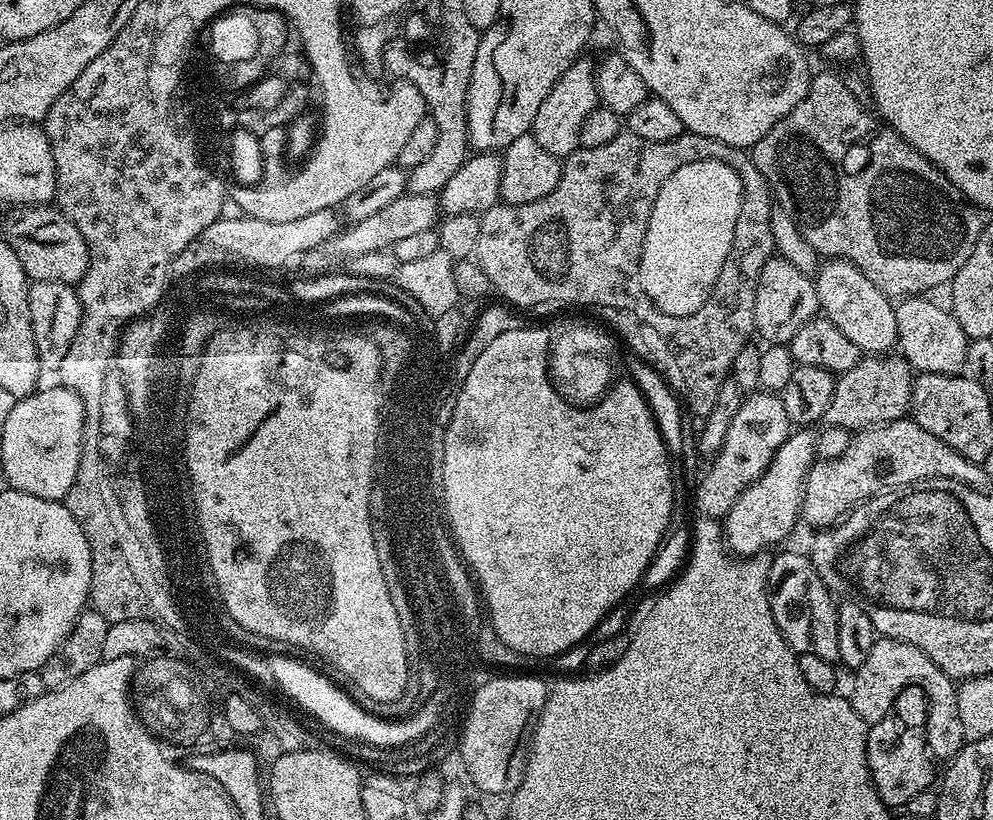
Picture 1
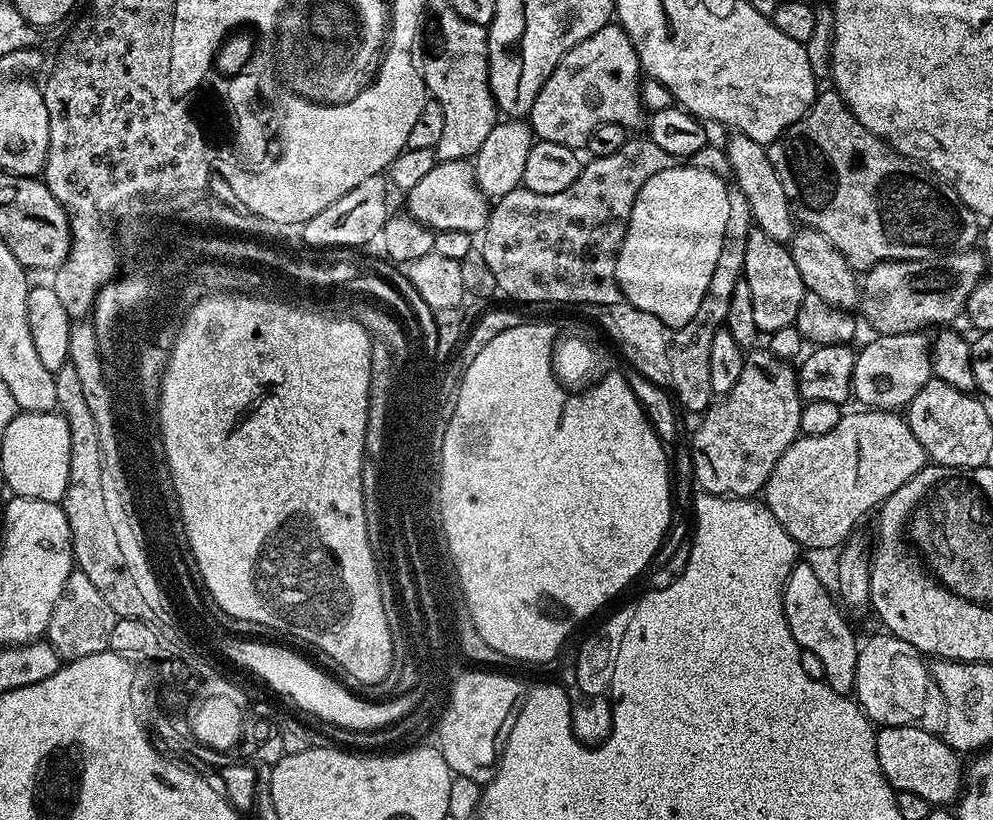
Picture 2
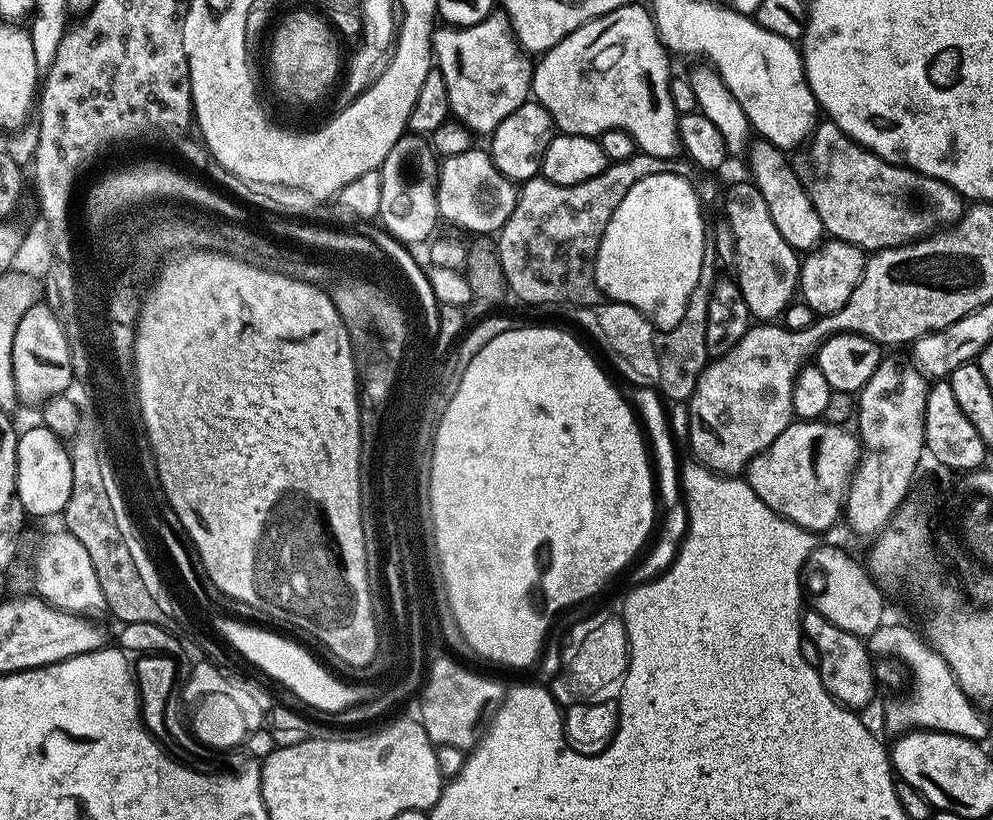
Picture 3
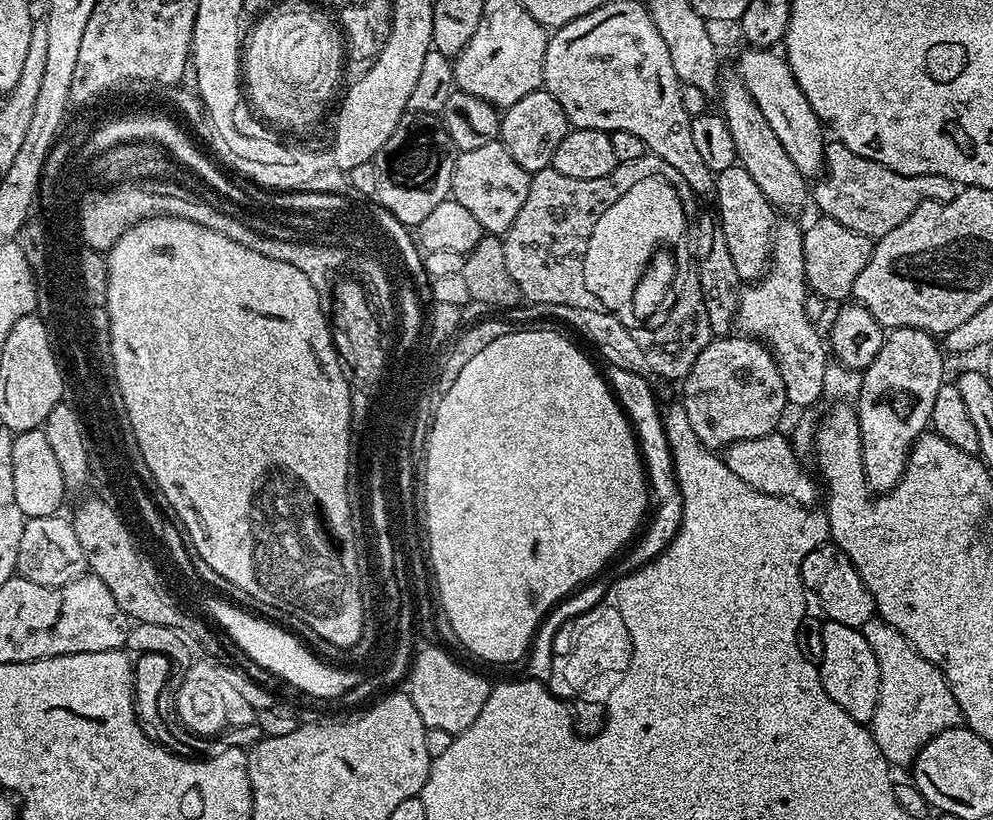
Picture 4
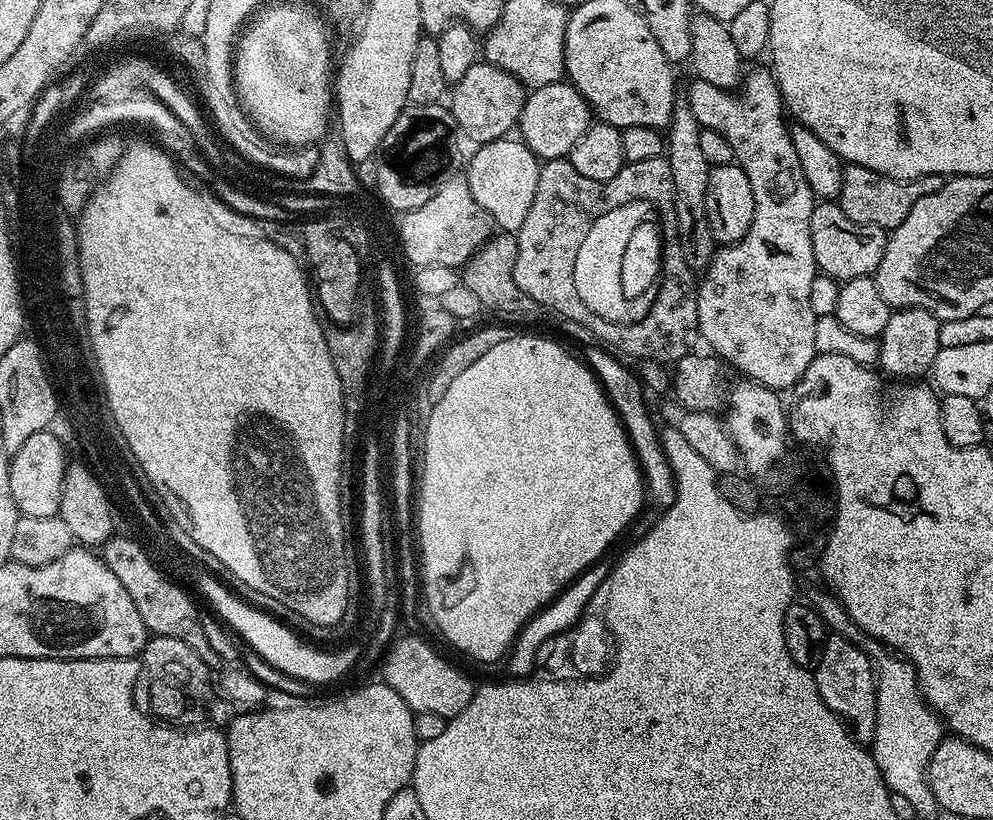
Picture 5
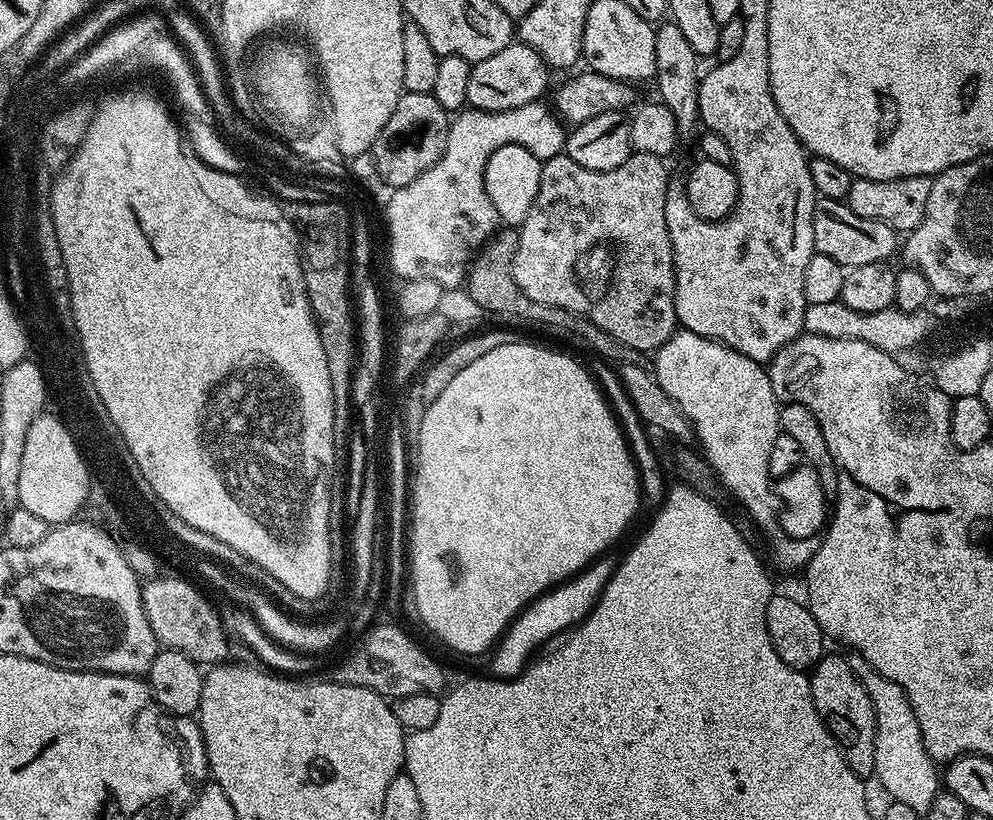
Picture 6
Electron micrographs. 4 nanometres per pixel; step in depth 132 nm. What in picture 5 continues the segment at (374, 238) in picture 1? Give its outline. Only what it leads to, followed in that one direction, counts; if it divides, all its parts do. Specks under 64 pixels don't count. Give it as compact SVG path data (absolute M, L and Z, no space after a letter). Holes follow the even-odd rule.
M519 138L481 144L475 151L466 160L466 179L474 202L478 202L478 206L482 206L486 214L490 214L493 225L499 231L513 234L519 232L522 222L526 222L530 202L534 202L534 190L538 190L541 161L536 159L536 155Z

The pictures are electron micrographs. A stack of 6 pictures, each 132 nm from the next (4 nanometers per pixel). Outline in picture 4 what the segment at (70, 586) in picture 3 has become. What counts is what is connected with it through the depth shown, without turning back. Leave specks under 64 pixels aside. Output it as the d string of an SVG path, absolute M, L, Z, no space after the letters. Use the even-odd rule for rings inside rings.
M67 515L30 516L22 526L22 538L18 542L16 572L38 586L61 588L85 575L88 563L82 554L82 545Z

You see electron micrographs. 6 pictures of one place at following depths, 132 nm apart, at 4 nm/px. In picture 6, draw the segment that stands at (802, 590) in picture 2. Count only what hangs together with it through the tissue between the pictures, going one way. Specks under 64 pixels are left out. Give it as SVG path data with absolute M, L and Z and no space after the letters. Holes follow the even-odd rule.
M825 654L820 657L820 661L810 672L810 694L814 698L814 706L822 722L828 727L832 737L840 743L840 749L846 758L846 766L850 766L850 770L854 770L854 774L861 778L871 777L874 772L876 741L874 702L870 702L866 686L862 686L858 674L850 670L843 655L840 657Z

